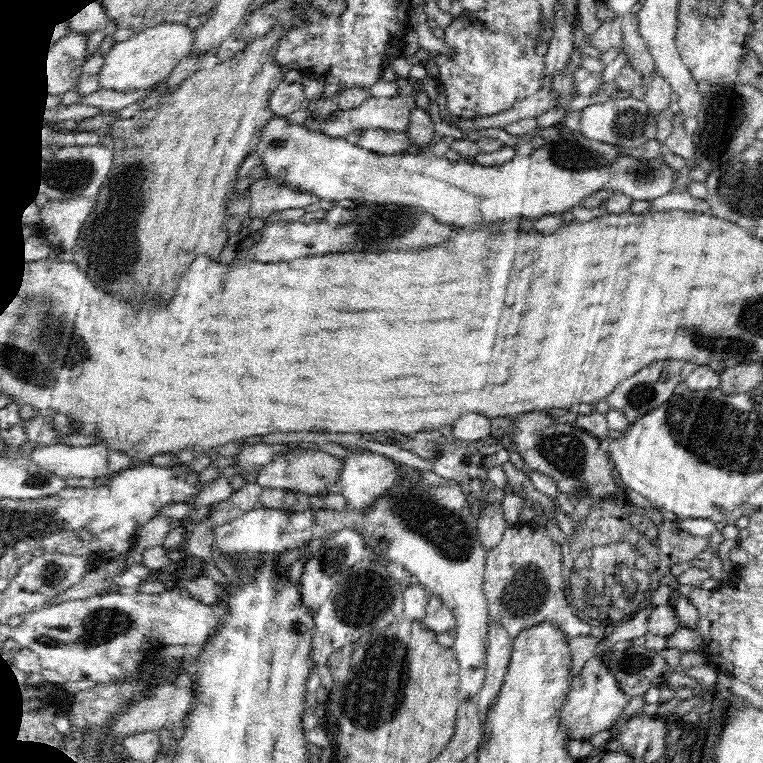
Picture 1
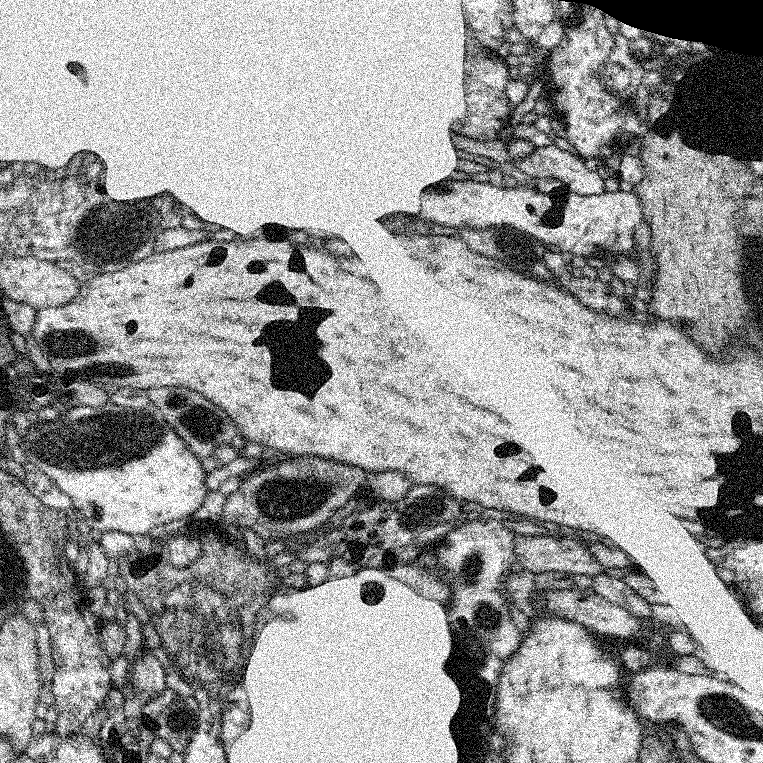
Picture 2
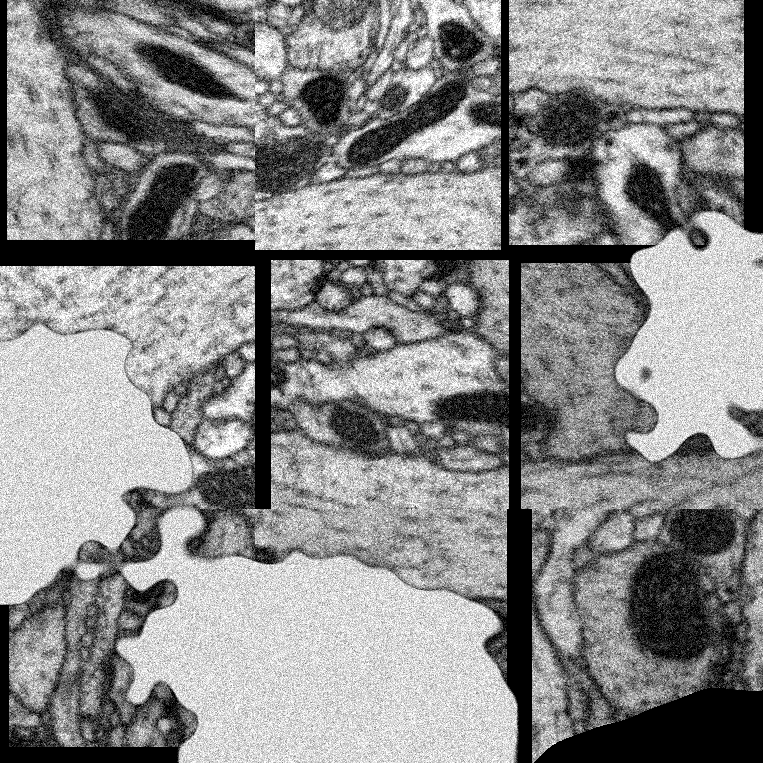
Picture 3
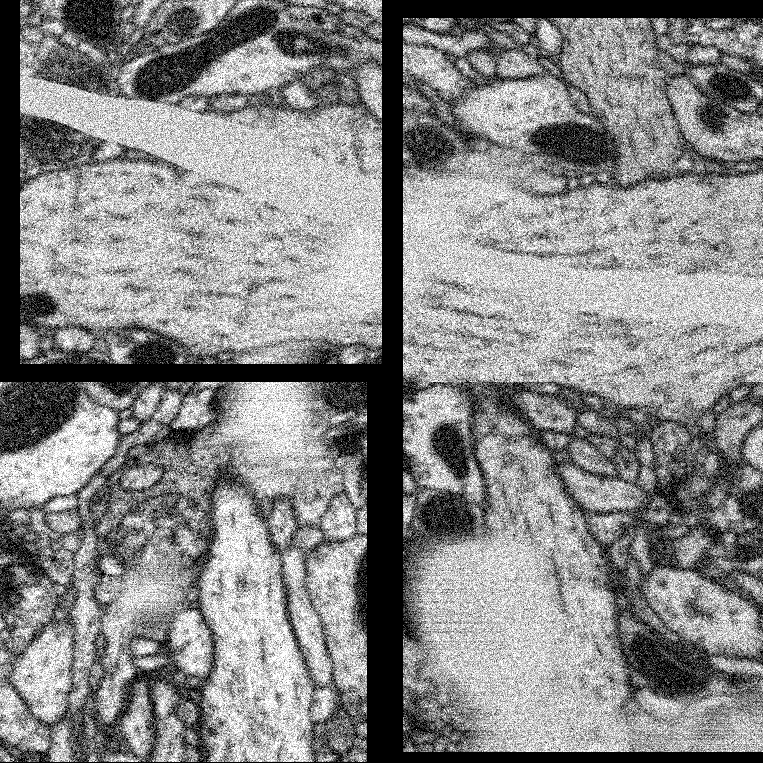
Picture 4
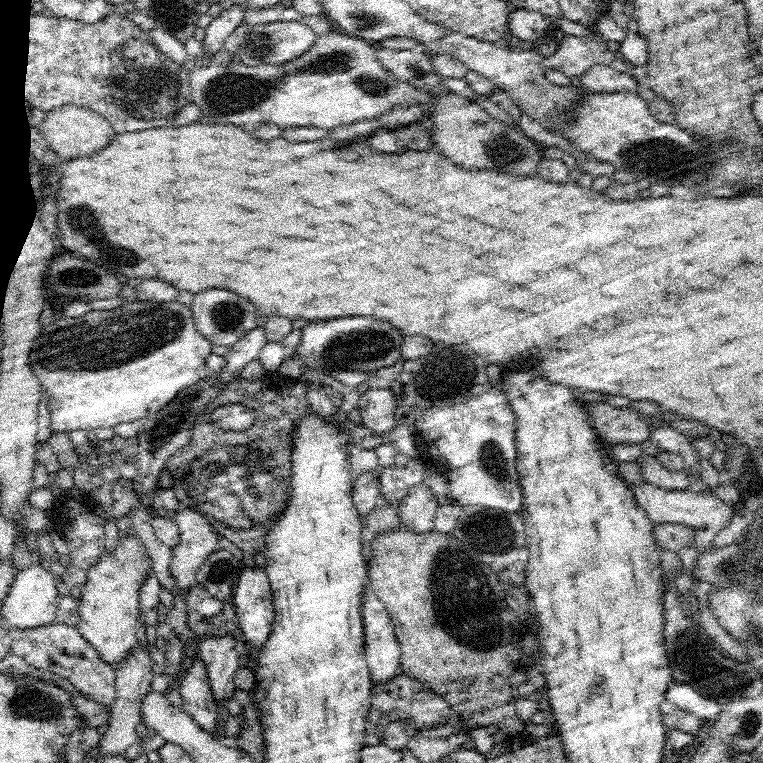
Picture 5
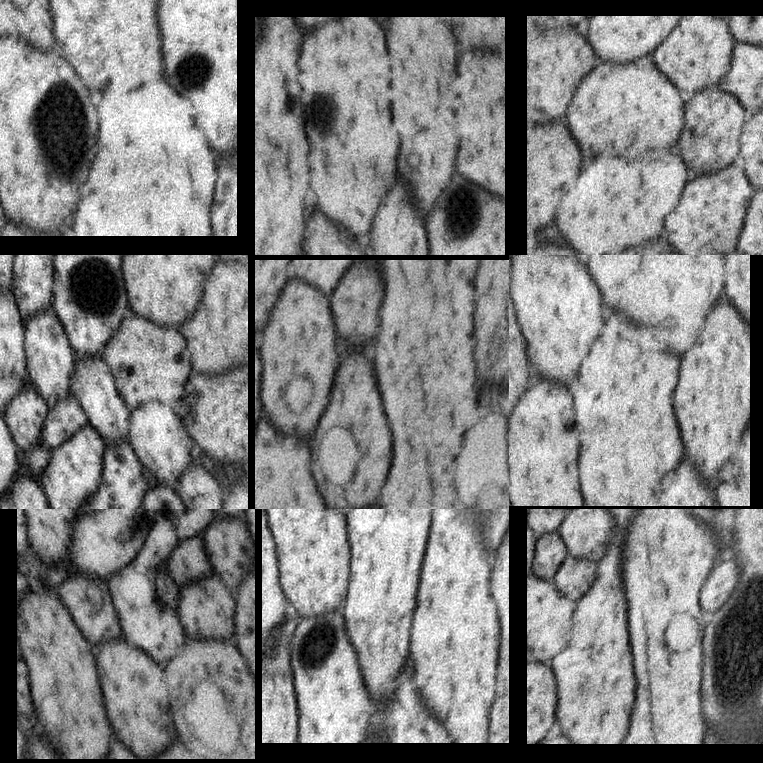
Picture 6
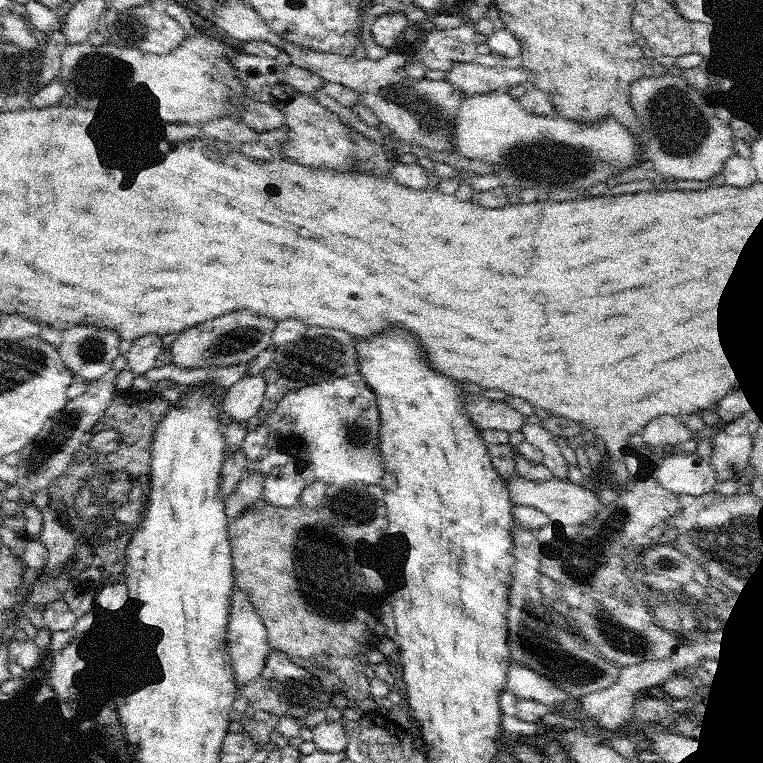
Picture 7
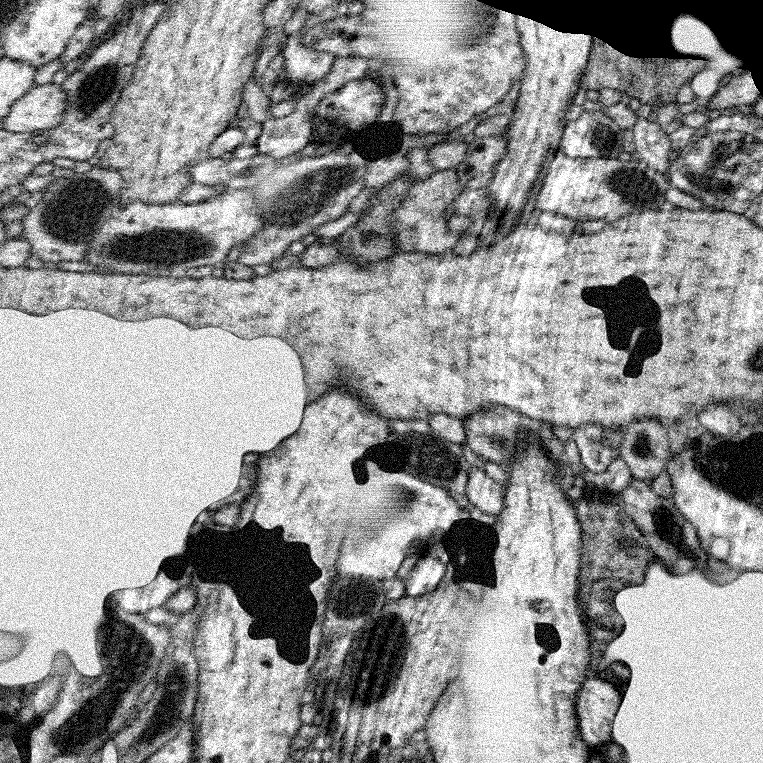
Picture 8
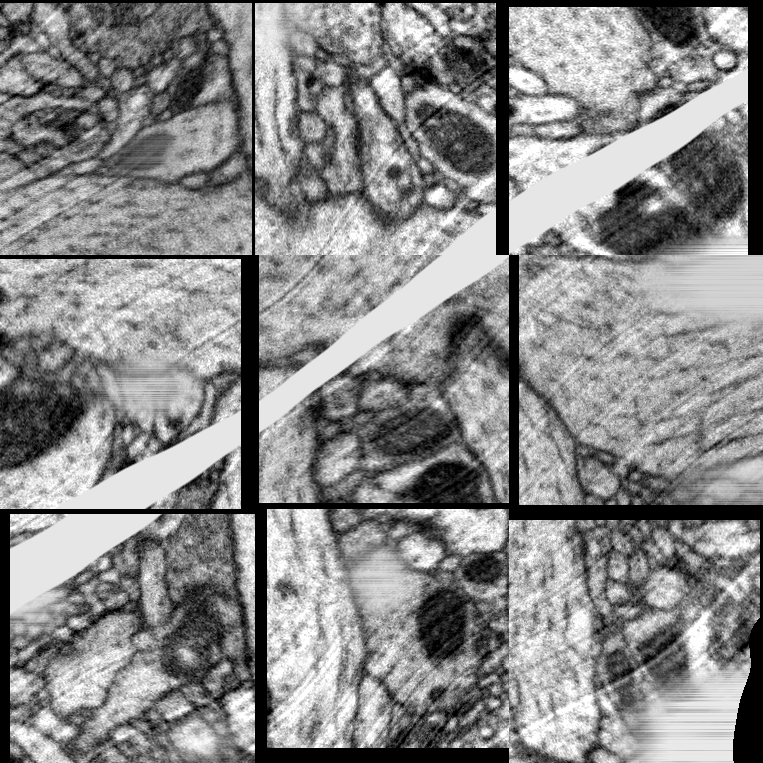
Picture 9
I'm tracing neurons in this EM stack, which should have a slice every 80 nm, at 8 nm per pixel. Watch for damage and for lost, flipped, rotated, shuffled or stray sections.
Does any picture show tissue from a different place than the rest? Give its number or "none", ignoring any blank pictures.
6

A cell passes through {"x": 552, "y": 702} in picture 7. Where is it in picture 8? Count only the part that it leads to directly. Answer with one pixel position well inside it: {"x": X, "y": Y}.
{"x": 174, "y": 756}

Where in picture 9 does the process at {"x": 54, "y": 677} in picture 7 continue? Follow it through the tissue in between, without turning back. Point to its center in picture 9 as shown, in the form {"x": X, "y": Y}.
{"x": 194, "y": 739}

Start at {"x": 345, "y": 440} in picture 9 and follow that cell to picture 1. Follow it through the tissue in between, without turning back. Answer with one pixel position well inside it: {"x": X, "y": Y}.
{"x": 491, "y": 522}

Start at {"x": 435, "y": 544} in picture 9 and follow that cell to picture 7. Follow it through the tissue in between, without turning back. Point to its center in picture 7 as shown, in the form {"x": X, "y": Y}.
{"x": 282, "y": 486}

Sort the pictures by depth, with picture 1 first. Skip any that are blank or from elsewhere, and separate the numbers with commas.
1, 2, 3, 4, 5, 7, 8, 9

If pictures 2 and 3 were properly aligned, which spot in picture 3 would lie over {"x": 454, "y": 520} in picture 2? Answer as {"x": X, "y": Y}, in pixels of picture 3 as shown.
{"x": 604, "y": 132}

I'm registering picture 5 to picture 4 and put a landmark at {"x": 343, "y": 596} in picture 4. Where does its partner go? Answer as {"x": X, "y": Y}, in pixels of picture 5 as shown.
{"x": 413, "y": 589}

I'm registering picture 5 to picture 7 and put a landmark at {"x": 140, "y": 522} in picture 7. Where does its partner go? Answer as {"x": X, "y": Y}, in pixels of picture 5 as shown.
{"x": 280, "y": 510}

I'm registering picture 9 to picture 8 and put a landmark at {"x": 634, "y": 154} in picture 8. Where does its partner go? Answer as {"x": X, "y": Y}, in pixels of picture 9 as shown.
{"x": 154, "y": 115}

